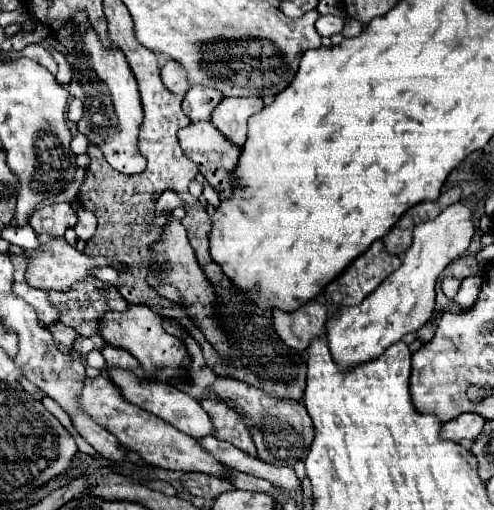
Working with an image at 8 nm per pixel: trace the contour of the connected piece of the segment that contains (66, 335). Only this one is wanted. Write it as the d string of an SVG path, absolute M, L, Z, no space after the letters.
M57 324L57 326L49 326L55 342L59 344L59 348L63 352L71 352L73 350L73 340L77 340L77 332L73 328L67 328L65 324Z

